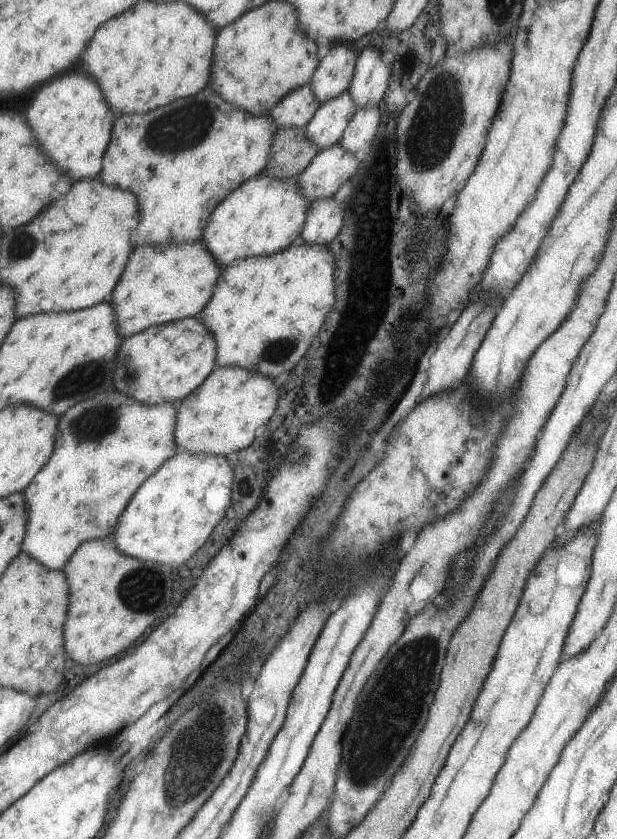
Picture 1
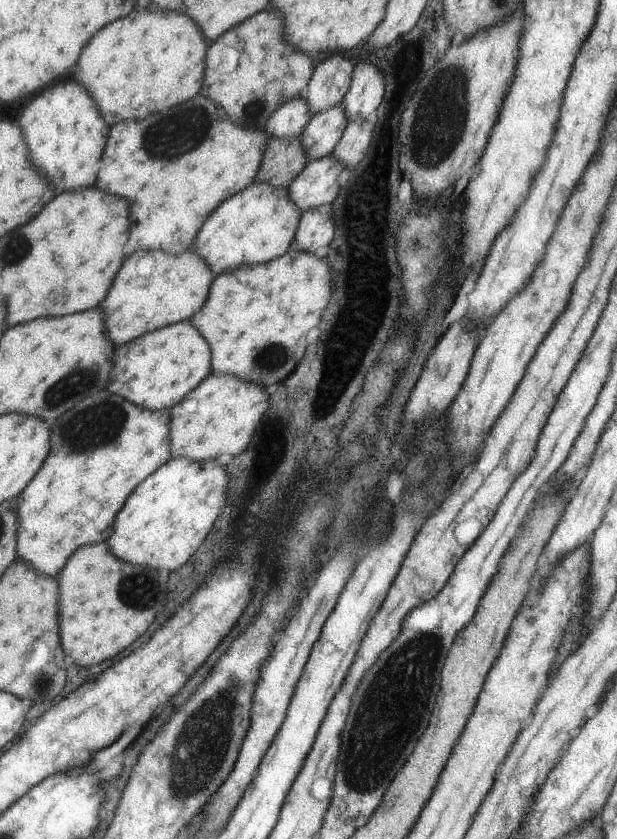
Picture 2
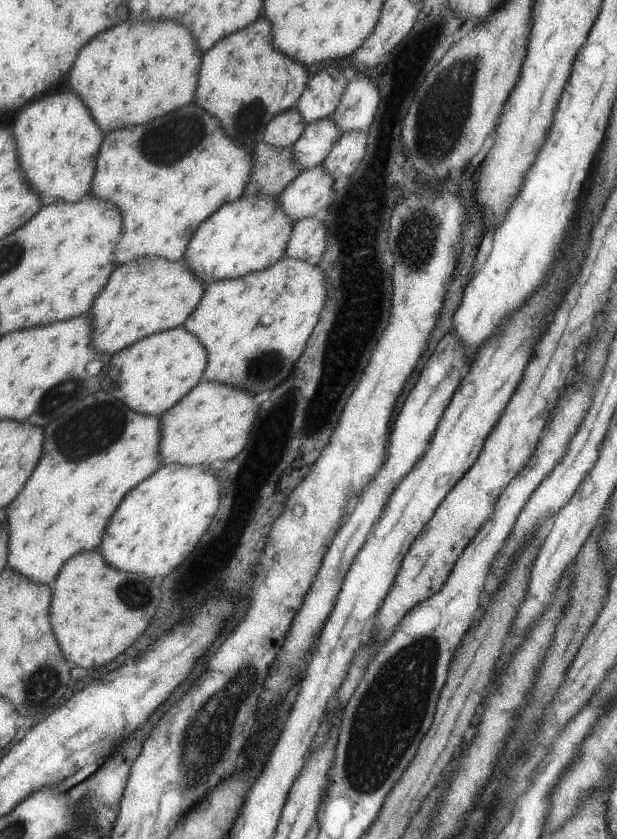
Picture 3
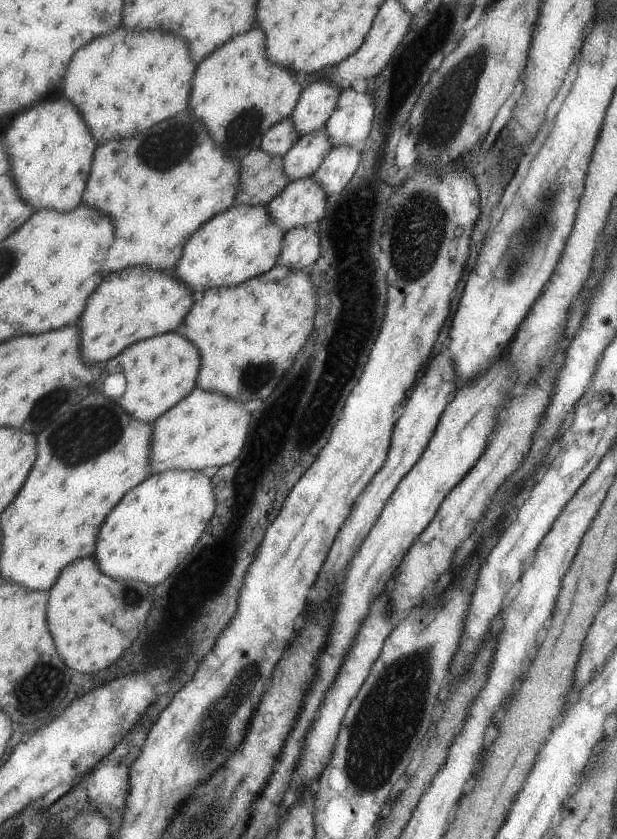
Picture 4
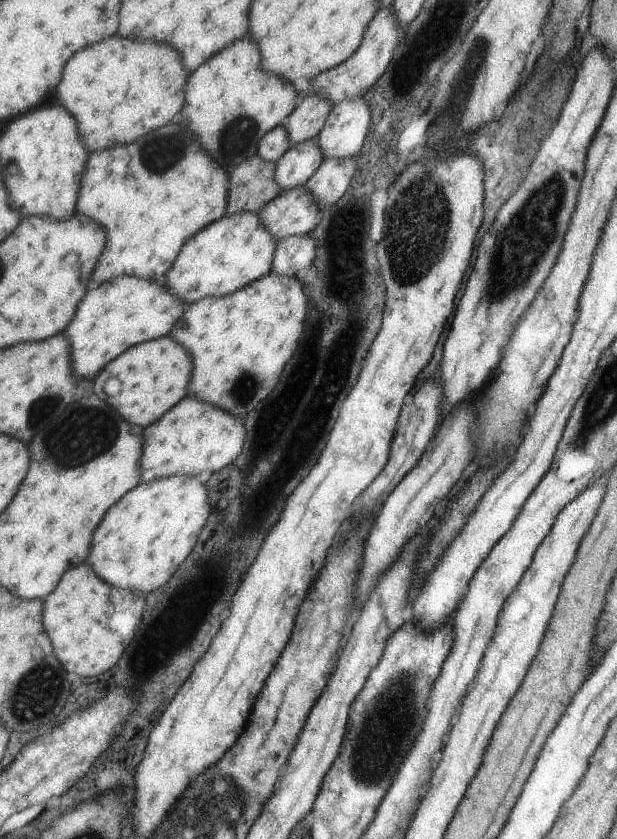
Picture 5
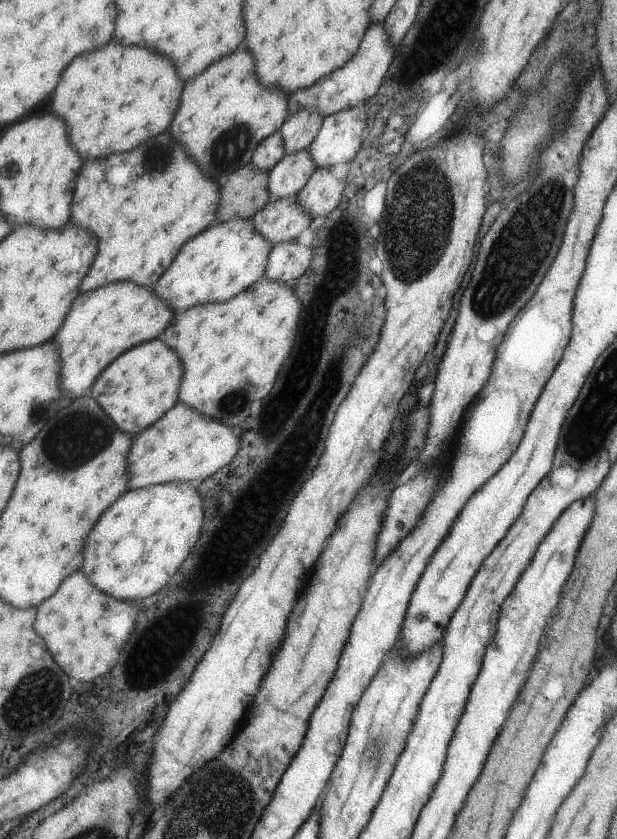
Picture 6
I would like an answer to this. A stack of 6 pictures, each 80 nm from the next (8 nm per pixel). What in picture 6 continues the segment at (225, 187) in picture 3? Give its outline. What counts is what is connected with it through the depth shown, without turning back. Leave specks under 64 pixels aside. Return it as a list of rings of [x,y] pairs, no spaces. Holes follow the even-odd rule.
[[[161,132],[129,152],[113,154],[103,160],[87,160],[82,164],[72,188],[70,218],[93,232],[99,238],[99,244],[93,264],[79,284],[81,292],[117,281],[151,287],[171,264],[181,245],[213,224],[220,186],[200,171],[187,152],[167,132]]]

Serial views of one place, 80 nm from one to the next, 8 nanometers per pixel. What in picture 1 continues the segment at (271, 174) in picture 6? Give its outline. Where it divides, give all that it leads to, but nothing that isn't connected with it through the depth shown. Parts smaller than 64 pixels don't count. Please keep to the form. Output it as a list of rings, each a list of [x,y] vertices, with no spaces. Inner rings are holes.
[[[343,90],[317,107],[311,120],[304,126],[306,137],[320,150],[339,143],[355,111],[356,106],[350,92]]]

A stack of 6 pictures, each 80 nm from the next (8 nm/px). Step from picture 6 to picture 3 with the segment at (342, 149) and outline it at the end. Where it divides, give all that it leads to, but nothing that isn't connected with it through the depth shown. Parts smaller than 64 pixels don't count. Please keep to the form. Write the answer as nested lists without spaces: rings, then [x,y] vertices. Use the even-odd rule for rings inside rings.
[[[365,71],[360,73],[362,75],[358,75],[346,84],[331,114],[340,134],[347,131],[367,130],[377,110],[379,102],[377,86],[369,78],[365,78]]]

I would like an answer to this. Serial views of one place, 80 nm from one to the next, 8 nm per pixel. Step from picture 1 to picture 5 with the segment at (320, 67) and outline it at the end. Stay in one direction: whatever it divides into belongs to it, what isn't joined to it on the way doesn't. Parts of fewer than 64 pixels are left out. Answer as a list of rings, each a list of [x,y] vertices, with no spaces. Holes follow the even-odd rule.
[[[309,93],[298,101],[281,123],[287,131],[290,144],[315,137],[321,130],[330,108],[330,104],[317,93]]]

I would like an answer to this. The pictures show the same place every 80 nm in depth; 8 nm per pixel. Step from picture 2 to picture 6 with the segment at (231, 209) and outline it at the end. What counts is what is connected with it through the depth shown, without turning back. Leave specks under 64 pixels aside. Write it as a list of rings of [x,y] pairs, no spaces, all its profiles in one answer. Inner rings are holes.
[[[235,219],[212,224],[181,245],[171,264],[152,284],[152,291],[173,311],[233,298],[264,276],[272,246],[256,233],[251,219]]]

